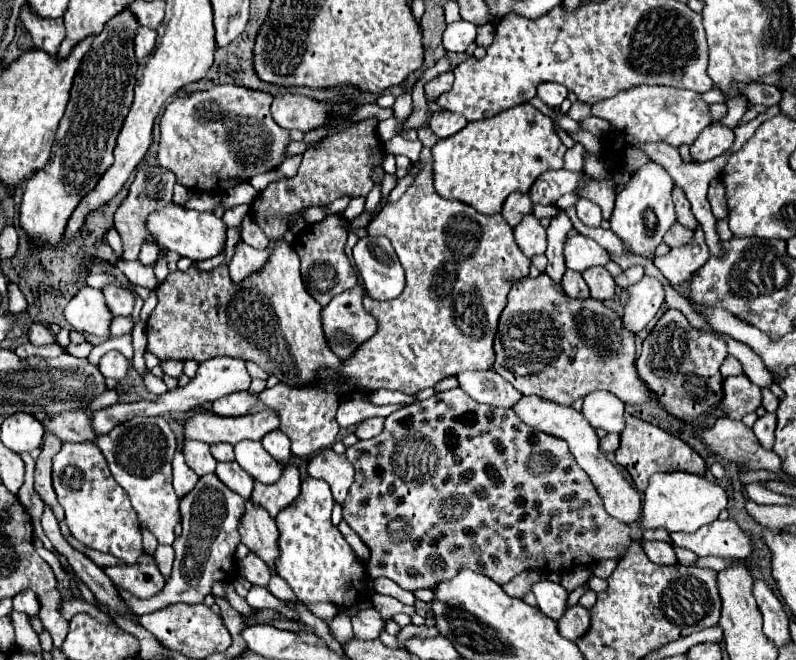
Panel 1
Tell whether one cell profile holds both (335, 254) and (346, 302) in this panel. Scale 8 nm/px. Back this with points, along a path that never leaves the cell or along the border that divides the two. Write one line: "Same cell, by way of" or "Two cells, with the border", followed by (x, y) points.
Two cells, with the border (322, 306), (327, 306), (333, 297), (350, 291), (357, 285), (358, 278), (355, 269), (345, 252), (349, 229)

